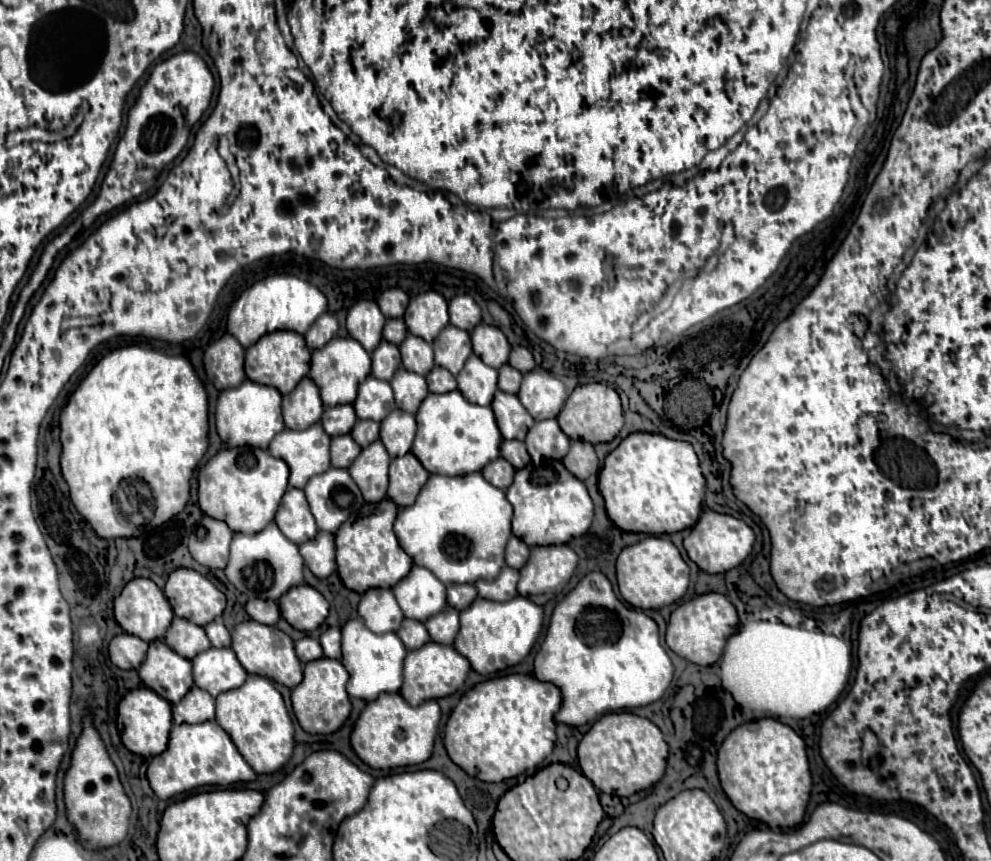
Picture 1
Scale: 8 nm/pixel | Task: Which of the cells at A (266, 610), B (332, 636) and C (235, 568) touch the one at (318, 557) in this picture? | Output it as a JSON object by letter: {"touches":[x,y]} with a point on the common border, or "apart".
{"A":"apart","B":"apart","C":{"touches":[301,556]}}

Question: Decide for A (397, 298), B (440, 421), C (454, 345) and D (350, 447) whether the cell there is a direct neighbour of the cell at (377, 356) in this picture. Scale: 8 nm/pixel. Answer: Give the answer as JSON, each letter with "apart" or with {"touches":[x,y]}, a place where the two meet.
{"A":"apart","B":"apart","C":"apart","D":"apart"}

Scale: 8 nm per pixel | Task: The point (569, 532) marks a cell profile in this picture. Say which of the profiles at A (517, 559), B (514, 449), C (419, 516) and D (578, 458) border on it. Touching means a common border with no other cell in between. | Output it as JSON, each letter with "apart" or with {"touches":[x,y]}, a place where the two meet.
{"A":{"touches":[521,540]},"B":{"touches":[525,465]},"C":{"touches":[512,509]},"D":{"touches":[572,473]}}

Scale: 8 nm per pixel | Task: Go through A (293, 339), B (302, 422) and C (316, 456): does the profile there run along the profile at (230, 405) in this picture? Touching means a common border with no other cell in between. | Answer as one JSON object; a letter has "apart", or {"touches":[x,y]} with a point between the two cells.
{"A":{"touches":[265,385]},"B":{"touches":[281,412]},"C":{"touches":[274,437]}}

